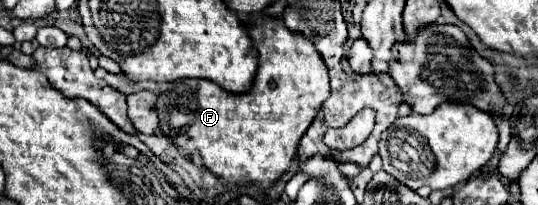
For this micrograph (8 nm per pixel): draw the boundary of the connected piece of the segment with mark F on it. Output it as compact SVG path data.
M264 17L260 23L244 23L244 27L258 51L258 71L248 93L234 95L210 79L178 79L168 83L166 91L158 95L156 109L160 115L162 131L174 139L186 157L198 151L202 165L206 165L226 183L248 181L260 189L268 189L284 171L288 171L300 137L320 111L324 99L328 99L328 69L316 47L300 31L290 31L280 17Z

